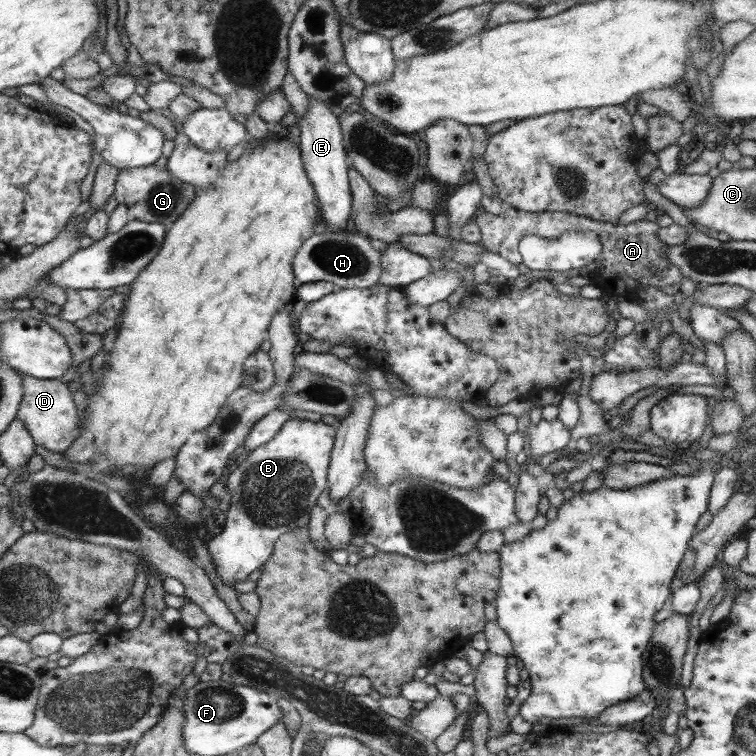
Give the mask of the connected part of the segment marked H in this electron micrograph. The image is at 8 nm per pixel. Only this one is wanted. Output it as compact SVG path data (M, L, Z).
M350 233L313 234L305 240L293 258L292 270L295 272L297 285L309 282L328 282L335 288L369 288L379 280L381 266L379 266L380 252L374 250L365 236Z

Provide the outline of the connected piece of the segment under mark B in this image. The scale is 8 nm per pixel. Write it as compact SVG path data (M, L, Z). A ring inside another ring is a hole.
M293 417L271 441L250 451L230 472L226 479L230 503L224 527L206 543L215 574L223 585L233 587L245 581L249 572L268 561L277 538L309 522L311 507L328 482L335 440L334 426Z

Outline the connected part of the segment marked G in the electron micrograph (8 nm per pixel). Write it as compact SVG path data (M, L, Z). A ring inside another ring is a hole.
M154 165L122 169L115 179L115 196L118 204L124 204L129 214L129 220L140 222L157 222L169 228L184 212L187 205L195 198L197 189L187 182L173 178L164 167Z

